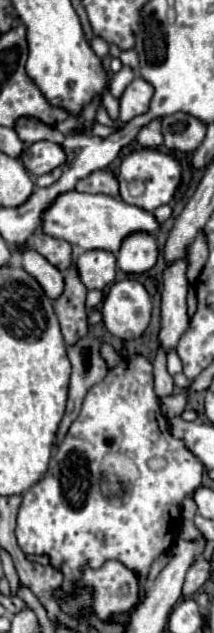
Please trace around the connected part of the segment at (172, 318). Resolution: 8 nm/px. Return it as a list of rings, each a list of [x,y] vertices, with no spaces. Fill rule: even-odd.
[[[182,259],[182,261],[176,261],[174,265],[168,265],[164,271],[162,321],[160,321],[158,343],[166,353],[170,353],[178,345],[178,339],[188,327],[186,291],[188,291],[186,259]]]

